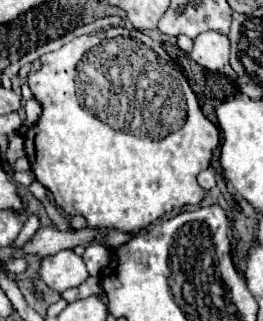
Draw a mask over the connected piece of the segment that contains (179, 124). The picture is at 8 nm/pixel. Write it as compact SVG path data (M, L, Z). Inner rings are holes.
M114 27L114 29L104 31L104 33L76 37L74 41L66 43L62 49L42 55L40 63L42 63L42 67L28 75L28 85L30 85L36 101L42 107L42 115L40 115L38 123L30 129L30 133L24 135L26 157L30 161L30 167L32 167L34 175L36 175L36 181L42 183L46 189L50 189L50 193L54 195L56 205L62 207L68 217L80 215L88 221L88 225L92 229L108 227L108 229L116 229L116 231L122 231L122 233L138 233L138 231L146 229L150 223L154 223L158 217L162 217L164 213L170 213L172 209L180 209L180 207L186 207L186 205L200 205L200 201L206 197L206 191L198 185L196 177L198 177L200 171L210 167L212 153L220 143L220 131L214 123L210 123L204 117L204 113L200 109L200 103L198 103L194 91L190 89L184 73L174 65L174 61L170 59L170 55L164 51L164 47L160 43L156 43L152 37L148 39L140 31Z

